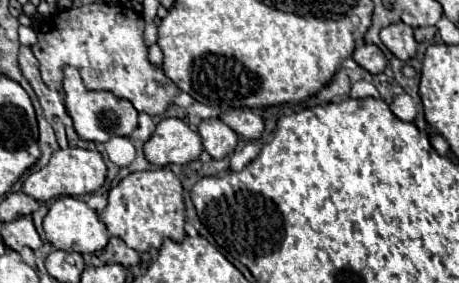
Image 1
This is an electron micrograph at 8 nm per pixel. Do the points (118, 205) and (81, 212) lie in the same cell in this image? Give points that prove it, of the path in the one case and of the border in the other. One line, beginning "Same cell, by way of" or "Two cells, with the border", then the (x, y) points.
Two cells, with the border (99, 214), (99, 219), (107, 226), (110, 236)

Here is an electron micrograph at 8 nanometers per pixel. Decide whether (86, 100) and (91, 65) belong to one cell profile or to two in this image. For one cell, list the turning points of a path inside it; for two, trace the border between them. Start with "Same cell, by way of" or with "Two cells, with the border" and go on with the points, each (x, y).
Two cells, with the border (62, 91), (63, 67), (76, 67), (87, 89), (111, 91), (117, 97), (128, 99), (138, 113)

